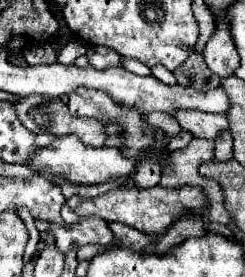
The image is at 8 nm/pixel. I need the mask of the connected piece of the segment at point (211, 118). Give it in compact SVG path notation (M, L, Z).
M177 111L175 119L179 121L179 125L183 129L187 129L195 137L203 137L203 139L217 139L223 131L229 129L227 115L217 115L217 113Z

